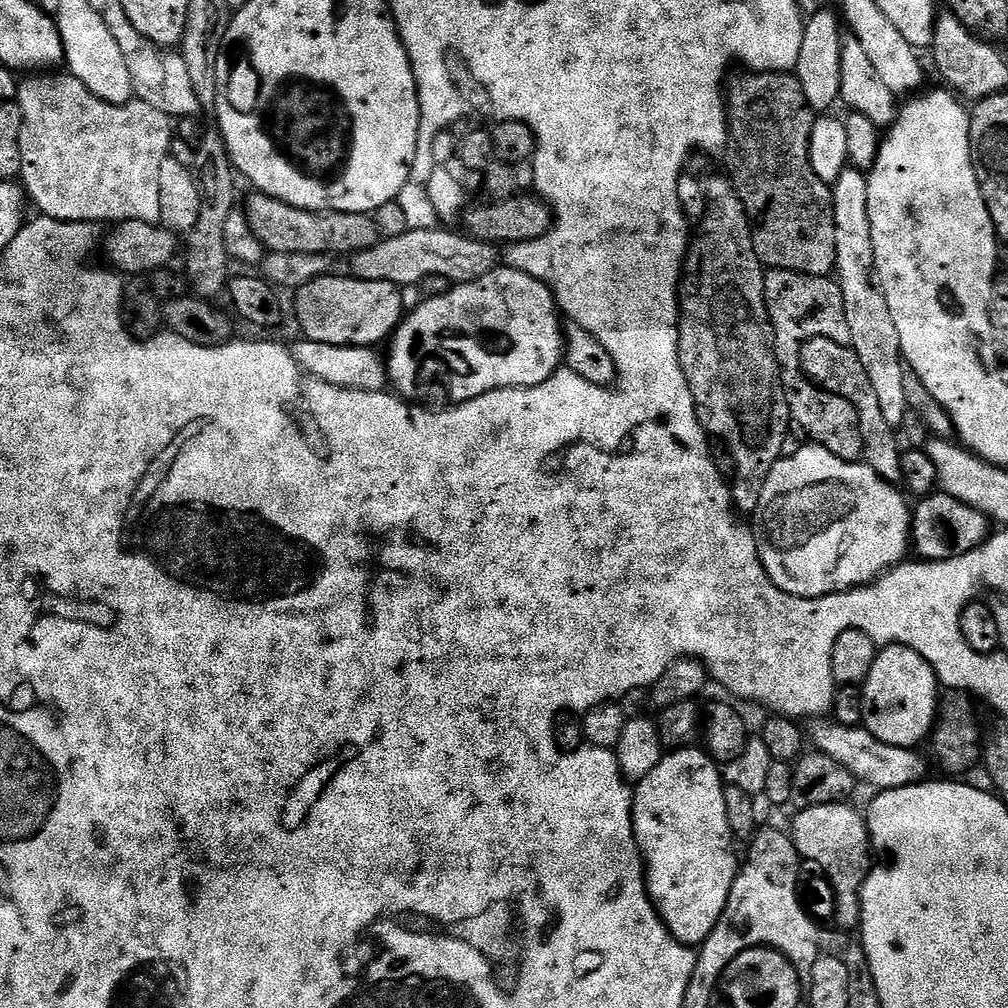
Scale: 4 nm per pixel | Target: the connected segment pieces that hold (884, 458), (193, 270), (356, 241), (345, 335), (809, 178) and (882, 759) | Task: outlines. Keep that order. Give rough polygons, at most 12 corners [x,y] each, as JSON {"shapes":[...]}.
{"shapes":[[[830,338],[800,346],[813,384],[858,414],[863,463],[902,481],[896,429],[855,350]],[[219,127],[205,130],[194,175],[202,210],[182,268],[205,300],[230,283],[226,222],[238,173]],[[253,191],[268,252],[351,257],[381,240],[367,212],[311,212]],[[390,282],[296,289],[303,339],[383,345],[406,312]],[[792,72],[726,88],[726,175],[765,269],[836,270],[817,113]],[[824,718],[815,751],[861,785],[889,792],[919,784],[928,764],[916,748],[890,746],[864,727]]]}

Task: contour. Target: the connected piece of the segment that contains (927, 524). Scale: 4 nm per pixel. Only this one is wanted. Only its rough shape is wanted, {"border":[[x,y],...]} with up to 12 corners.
{"border":[[939,490],[912,510],[921,561],[965,556],[990,535],[983,512]]}

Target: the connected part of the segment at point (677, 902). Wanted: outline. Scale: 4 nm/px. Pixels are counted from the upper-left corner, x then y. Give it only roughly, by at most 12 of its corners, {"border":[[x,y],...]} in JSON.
{"border":[[669,751],[634,788],[648,897],[703,944],[738,860],[716,761]]}

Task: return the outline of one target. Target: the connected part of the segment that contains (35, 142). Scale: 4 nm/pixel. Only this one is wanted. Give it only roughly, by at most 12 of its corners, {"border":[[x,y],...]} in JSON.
{"border":[[71,74],[18,84],[20,175],[55,220],[160,224],[173,117]]}

